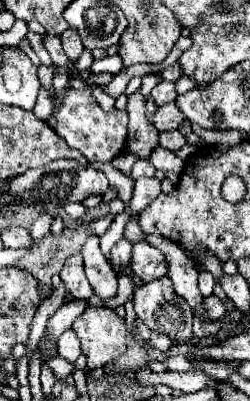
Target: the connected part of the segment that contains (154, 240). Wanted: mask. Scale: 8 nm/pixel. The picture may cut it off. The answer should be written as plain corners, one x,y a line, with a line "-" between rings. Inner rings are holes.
155,234
145,236
145,240
165,252
167,262
169,262
169,278
175,284
175,292
189,302
189,306
193,308
193,314
197,318
201,318
207,324
213,324
215,320
207,318
207,310
203,310
203,296
197,288
197,268
185,256
185,252
179,246
175,246
175,242
159,238

